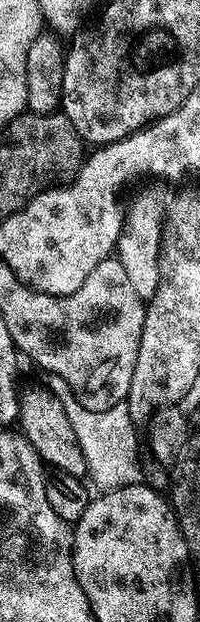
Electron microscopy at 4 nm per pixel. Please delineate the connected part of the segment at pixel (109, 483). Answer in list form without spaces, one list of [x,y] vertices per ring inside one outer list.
[[[50,377],[48,381],[49,393],[57,398],[63,412],[67,412],[67,420],[71,420],[71,428],[79,440],[79,448],[89,469],[88,481],[93,481],[101,492],[138,485],[143,478],[143,466],[141,470],[141,454],[137,451],[138,427],[131,420],[128,401],[115,404],[110,410],[88,410],[75,400],[64,380]]]

